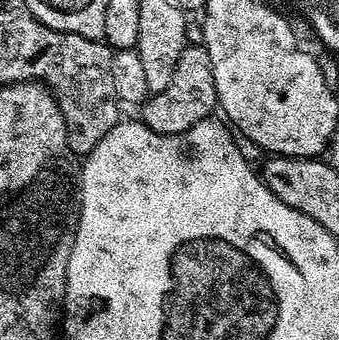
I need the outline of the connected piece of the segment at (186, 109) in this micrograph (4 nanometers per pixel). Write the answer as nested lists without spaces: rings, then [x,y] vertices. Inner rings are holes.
[[[187,45],[179,57],[179,65],[175,65],[175,73],[167,89],[163,89],[163,93],[158,95],[150,94],[149,98],[140,104],[139,119],[147,129],[155,133],[178,135],[191,129],[191,125],[199,125],[199,121],[210,118],[217,106],[217,90],[211,69],[211,57],[204,45]]]

